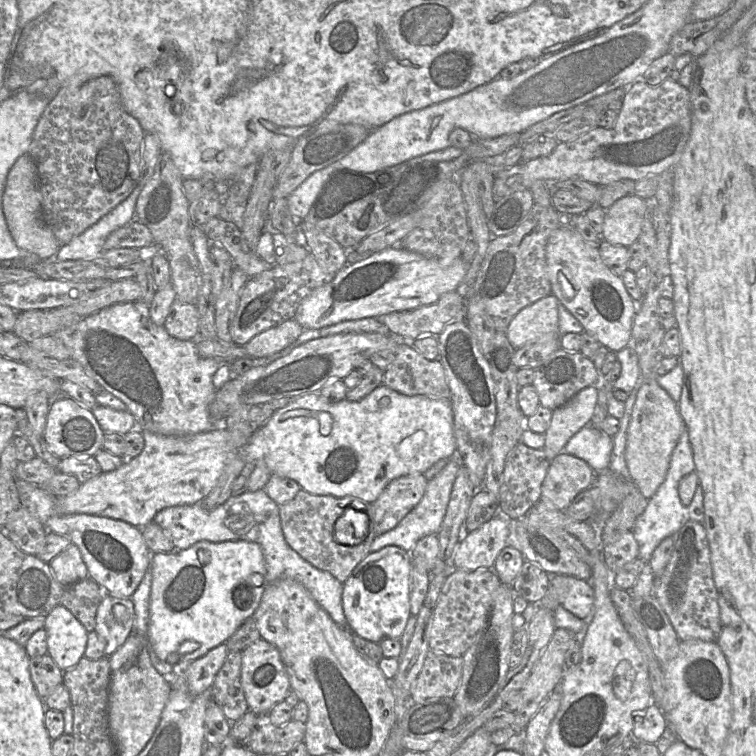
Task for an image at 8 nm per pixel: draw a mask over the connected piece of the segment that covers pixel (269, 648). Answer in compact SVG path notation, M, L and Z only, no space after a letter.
M260 639L242 652L241 685L249 707L256 715L268 714L278 703L285 700L291 684L278 649Z

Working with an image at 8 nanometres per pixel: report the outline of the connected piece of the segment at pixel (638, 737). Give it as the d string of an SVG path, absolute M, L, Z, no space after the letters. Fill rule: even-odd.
M651 703L634 721L631 736L636 742L656 744L663 736L668 735L668 723L659 706Z

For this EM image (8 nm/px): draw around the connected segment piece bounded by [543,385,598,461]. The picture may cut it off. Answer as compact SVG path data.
M588 386L552 411L550 426L544 433L543 448L550 461L563 451L573 435L590 424L597 405L597 396L597 387Z

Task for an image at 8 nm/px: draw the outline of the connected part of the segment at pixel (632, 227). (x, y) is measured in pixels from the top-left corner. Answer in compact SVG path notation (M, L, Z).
M629 194L614 202L605 210L601 236L612 245L629 247L639 237L642 222L647 214L648 203Z

